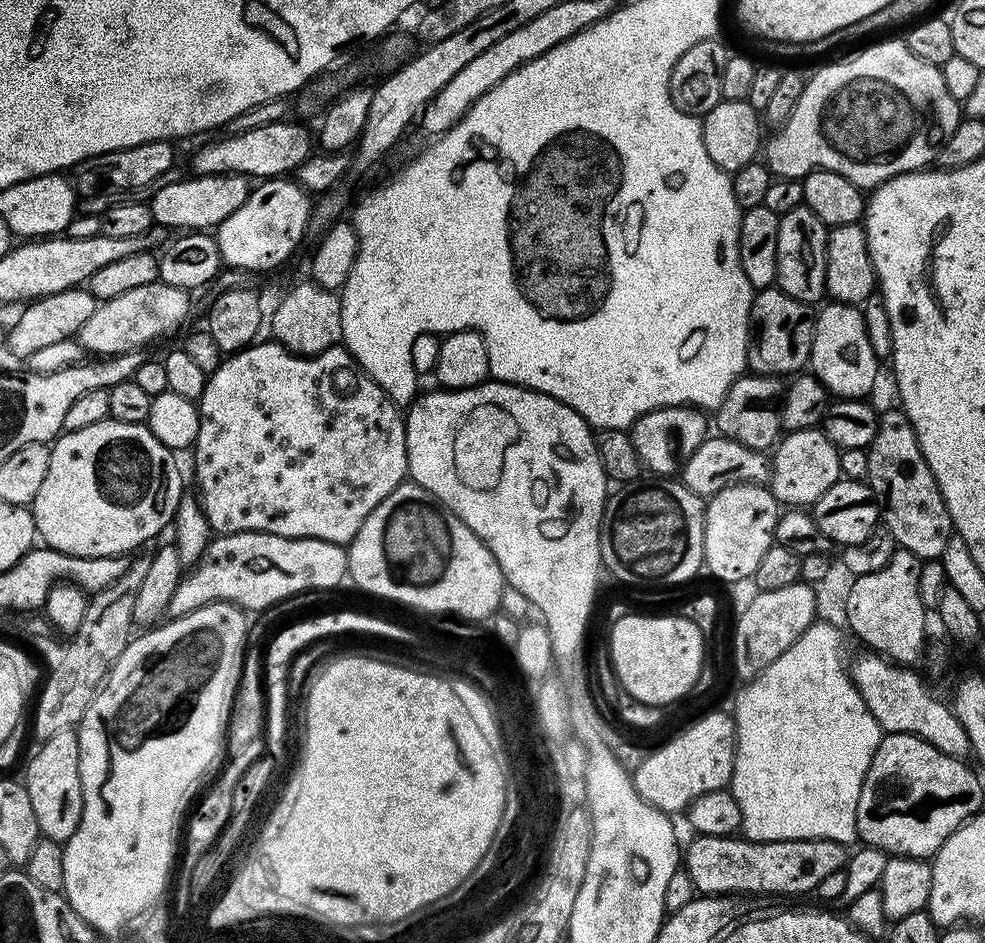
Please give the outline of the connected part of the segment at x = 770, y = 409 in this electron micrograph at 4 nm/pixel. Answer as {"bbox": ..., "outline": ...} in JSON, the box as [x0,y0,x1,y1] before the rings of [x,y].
{"bbox":[715,374,785,452],"outline":[[[745,374],[738,377],[730,386],[726,398],[722,398],[719,408],[715,409],[715,431],[734,442],[742,442],[742,446],[756,452],[771,449],[782,436],[780,407],[785,391],[785,381],[779,375]]]}

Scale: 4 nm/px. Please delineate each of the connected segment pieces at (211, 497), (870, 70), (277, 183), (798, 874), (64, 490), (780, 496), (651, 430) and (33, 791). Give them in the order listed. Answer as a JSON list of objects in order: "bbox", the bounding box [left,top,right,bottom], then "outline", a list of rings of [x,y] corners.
[{"bbox":[194,342,408,546],"outline":[[[279,342],[273,344],[253,343],[221,359],[218,370],[207,377],[205,390],[198,399],[200,425],[194,445],[196,452],[196,484],[200,487],[198,499],[213,533],[229,536],[235,532],[265,532],[282,538],[299,540],[321,540],[331,544],[347,546],[362,528],[362,522],[398,485],[408,476],[408,447],[406,446],[405,417],[401,409],[389,398],[367,374],[362,371],[348,349],[343,346],[328,348],[317,356],[305,356],[291,352]]]},{"bbox":[762,40,962,190],"outline":[[[884,40],[881,44],[872,44],[869,48],[861,47],[857,56],[852,56],[849,60],[840,60],[837,64],[828,64],[825,68],[820,68],[811,77],[807,77],[802,98],[798,98],[798,106],[790,114],[790,118],[785,124],[779,125],[772,137],[767,137],[766,143],[762,148],[762,160],[773,177],[783,178],[785,180],[797,180],[805,177],[808,173],[820,169],[822,171],[832,171],[834,174],[841,175],[850,181],[854,187],[861,190],[871,190],[880,184],[886,183],[890,178],[901,176],[907,172],[919,172],[927,169],[928,164],[937,159],[938,149],[948,135],[960,125],[962,119],[962,104],[946,90],[946,78],[942,78],[940,68],[935,64],[926,62],[918,58],[909,50],[907,43],[900,40]]]},{"bbox":[214,178,314,272],"outline":[[[292,178],[265,179],[256,185],[249,191],[246,202],[242,202],[242,206],[238,206],[238,210],[234,210],[234,214],[230,214],[230,218],[223,220],[214,230],[216,250],[227,267],[229,264],[232,268],[245,268],[248,272],[268,272],[291,256],[296,243],[303,236],[308,224],[310,225],[314,204],[309,193]]]},{"bbox":[682,834,850,896],"outline":[[[699,834],[691,837],[693,840],[689,842],[682,852],[682,868],[683,871],[687,872],[690,882],[692,883],[693,889],[697,893],[706,896],[730,896],[733,894],[741,894],[745,892],[748,896],[760,896],[765,892],[768,896],[776,896],[778,894],[782,896],[800,896],[803,892],[808,894],[815,893],[818,882],[822,882],[822,878],[827,878],[830,874],[835,872],[845,871],[848,863],[848,857],[850,855],[849,849],[845,845],[839,844],[834,840],[771,840],[765,844],[761,840],[745,840],[743,838],[737,838],[735,835],[730,836],[702,836]]]},{"bbox":[30,418,186,556],"outline":[[[109,418],[94,426],[86,426],[86,430],[64,432],[57,436],[50,448],[50,466],[46,470],[46,479],[42,481],[42,486],[38,486],[38,494],[32,499],[30,505],[32,521],[36,524],[39,539],[47,547],[71,556],[122,556],[135,553],[137,551],[135,548],[139,544],[154,539],[167,524],[169,527],[176,519],[180,497],[185,495],[186,488],[184,488],[183,478],[180,477],[180,468],[172,456],[175,456],[173,449],[166,447],[162,442],[158,442],[158,438],[154,438],[154,434],[149,430],[147,423],[127,424]]]},{"bbox":[770,427,842,506],"outline":[[[819,427],[789,432],[775,445],[770,456],[770,487],[774,498],[784,506],[811,506],[830,486],[842,478],[841,449]]]},{"bbox":[630,402,710,478],"outline":[[[681,402],[678,406],[649,407],[646,414],[642,414],[632,423],[630,435],[634,450],[637,451],[639,463],[657,472],[657,477],[668,478],[679,473],[684,463],[702,446],[702,442],[710,435],[710,420],[703,411],[693,408],[691,403]]]},{"bbox":[22,728,84,842],"outline":[[[67,728],[43,741],[39,747],[28,764],[28,773],[22,776],[22,783],[30,794],[30,806],[34,806],[41,837],[67,842],[80,825],[84,809],[78,770],[78,738],[73,729]]]}]

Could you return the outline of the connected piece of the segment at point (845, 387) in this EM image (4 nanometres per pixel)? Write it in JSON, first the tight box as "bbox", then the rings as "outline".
{"bbox":[810,301,880,399],"outline":[[[836,301],[825,303],[817,313],[814,324],[810,368],[826,390],[841,399],[863,399],[873,388],[880,361],[870,347],[865,320],[857,305]]]}

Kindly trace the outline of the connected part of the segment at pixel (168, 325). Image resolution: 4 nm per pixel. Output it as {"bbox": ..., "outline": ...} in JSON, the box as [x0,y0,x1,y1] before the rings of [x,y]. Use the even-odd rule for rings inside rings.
{"bbox":[77,281,192,358],"outline":[[[156,281],[118,294],[117,298],[101,301],[77,333],[77,343],[87,353],[104,358],[145,349],[154,340],[176,331],[187,320],[192,308],[190,296],[187,289]]]}

